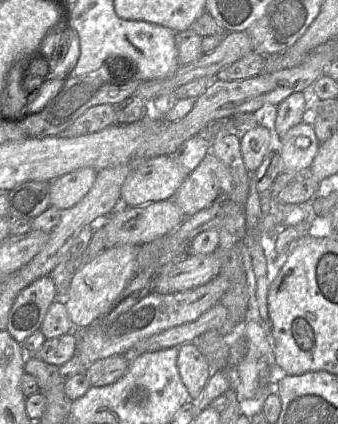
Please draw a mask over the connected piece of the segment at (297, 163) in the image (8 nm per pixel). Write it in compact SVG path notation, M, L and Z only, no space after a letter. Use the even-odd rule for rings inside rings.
M302 122L290 128L280 138L282 172L310 167L319 146L313 125Z

